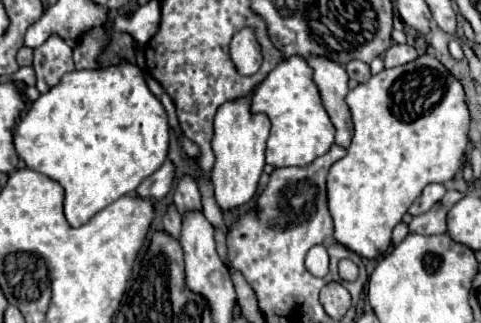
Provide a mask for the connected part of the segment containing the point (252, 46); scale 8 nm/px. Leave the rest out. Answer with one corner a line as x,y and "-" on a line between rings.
245,26
243,30
239,30
239,34
235,34
235,38
231,38
229,54
231,54
231,62
235,62
235,68
243,76
251,76
261,68
263,62
261,46
251,26

